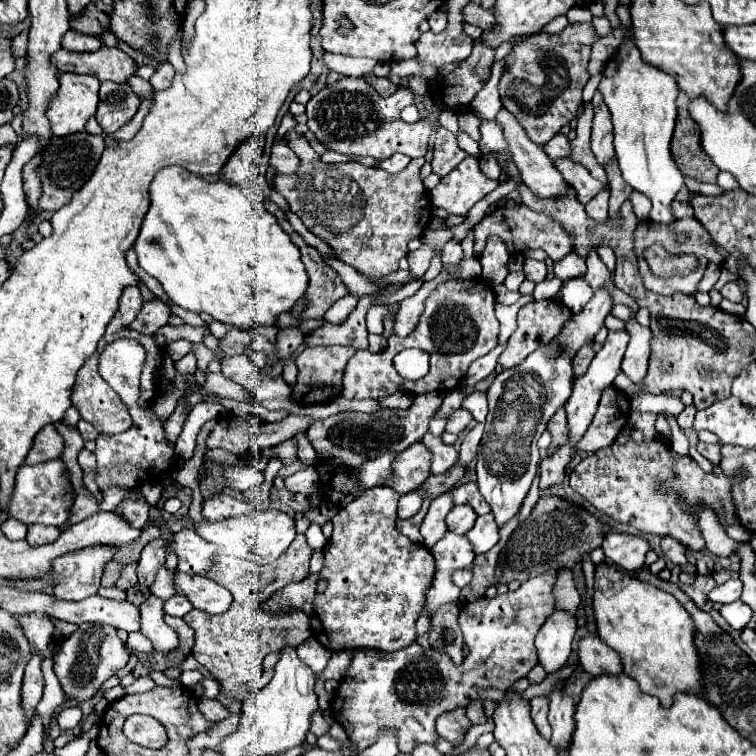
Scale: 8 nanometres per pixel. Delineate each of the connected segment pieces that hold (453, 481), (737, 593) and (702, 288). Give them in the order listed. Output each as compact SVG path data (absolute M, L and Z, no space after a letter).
M452 466L448 472L440 474L440 476L430 476L428 482L424 482L424 486L418 488L418 492L428 492L430 498L436 498L448 490L452 490L464 476L464 466Z
M738 578L728 580L728 582L716 586L716 588L710 592L710 600L720 602L720 604L730 604L730 602L738 600L740 596L742 596L742 582L740 582Z
M710 264L698 286L699 292L709 292L720 277L720 267Z

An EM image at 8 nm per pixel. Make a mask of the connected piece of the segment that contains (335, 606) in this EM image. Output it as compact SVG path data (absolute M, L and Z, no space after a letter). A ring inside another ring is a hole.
M376 486L364 490L358 498L346 504L332 518L334 534L324 546L324 566L318 574L310 574L300 584L282 588L268 602L268 612L288 612L288 608L300 608L310 618L316 640L332 650L362 650L372 648L380 652L398 652L416 640L416 620L424 608L424 592L428 592L434 576L434 556L422 544L414 544L396 530L396 504L398 494L388 486ZM326 578L328 588L316 592L316 580Z

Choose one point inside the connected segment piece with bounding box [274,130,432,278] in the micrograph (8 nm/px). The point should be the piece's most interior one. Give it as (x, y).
(368, 218)

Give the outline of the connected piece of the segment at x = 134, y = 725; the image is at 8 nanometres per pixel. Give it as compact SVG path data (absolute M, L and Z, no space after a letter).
M130 716L124 724L124 734L128 740L148 748L164 748L168 744L166 728L150 716Z

